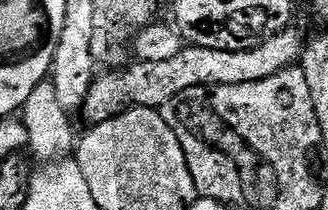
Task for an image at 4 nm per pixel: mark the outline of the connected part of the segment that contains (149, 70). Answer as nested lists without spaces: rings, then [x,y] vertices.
[[[288,26],[283,32],[249,50],[234,52],[183,46],[180,52],[168,61],[131,62],[118,70],[104,71],[104,76],[96,75],[95,81],[89,86],[81,116],[88,120],[88,125],[94,126],[120,116],[129,108],[161,110],[170,100],[177,98],[177,94],[185,94],[185,90],[193,90],[197,86],[233,86],[241,82],[261,82],[261,78],[269,78],[281,70],[298,65],[304,47],[305,36],[302,36],[295,26]]]

